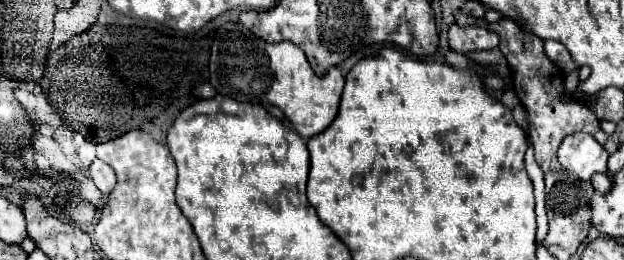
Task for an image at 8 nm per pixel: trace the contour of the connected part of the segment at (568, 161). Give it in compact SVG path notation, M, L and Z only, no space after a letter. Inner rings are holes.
M574 132L562 140L558 162L580 180L590 182L592 174L598 172L598 164L604 164L604 148L590 134Z

